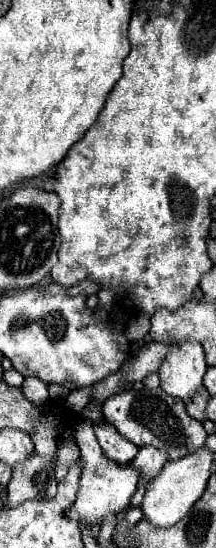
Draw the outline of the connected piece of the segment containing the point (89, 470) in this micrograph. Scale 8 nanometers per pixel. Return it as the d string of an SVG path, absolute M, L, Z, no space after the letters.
M88 421L80 423L76 427L74 439L80 447L80 453L84 459L84 469L82 469L82 479L80 479L80 489L76 493L76 501L68 513L72 519L80 521L82 525L100 525L106 517L112 517L118 511L128 507L128 503L136 491L138 477L136 477L136 471L132 465L120 465L102 455L102 449L96 445L96 435L94 435L92 423L88 423Z

